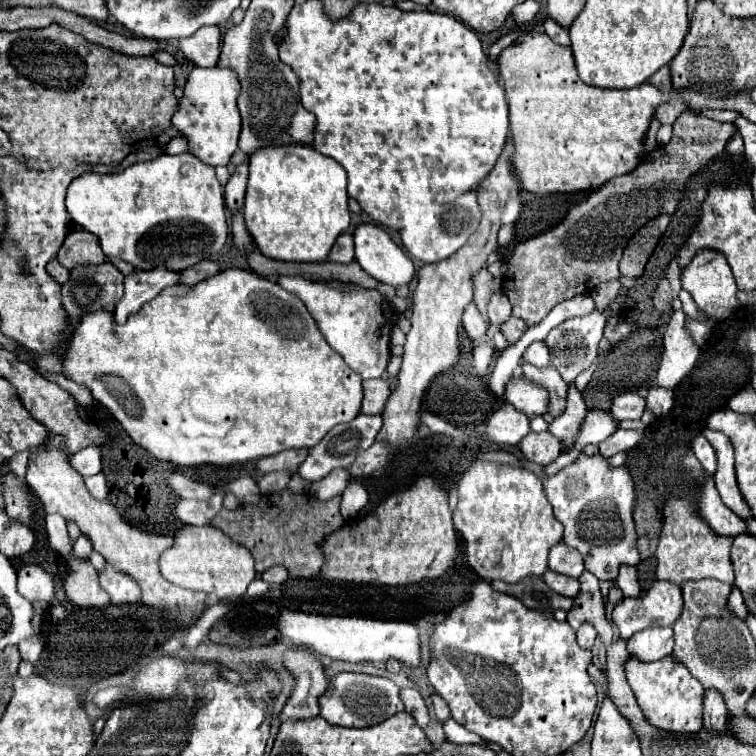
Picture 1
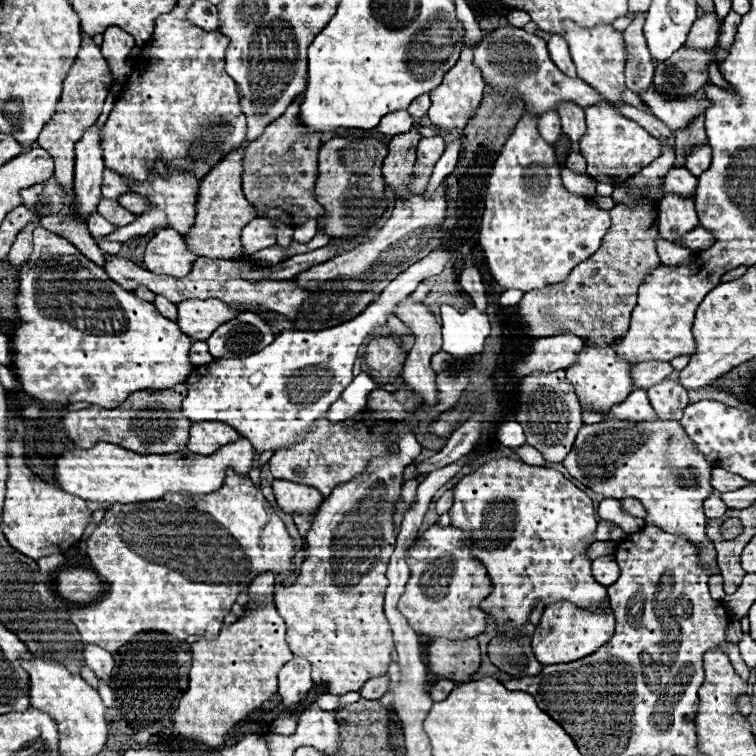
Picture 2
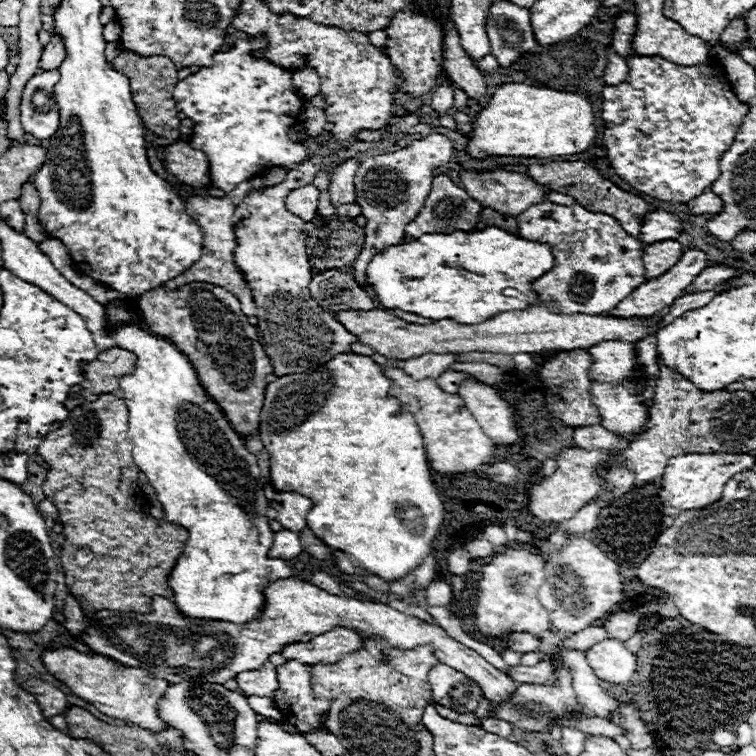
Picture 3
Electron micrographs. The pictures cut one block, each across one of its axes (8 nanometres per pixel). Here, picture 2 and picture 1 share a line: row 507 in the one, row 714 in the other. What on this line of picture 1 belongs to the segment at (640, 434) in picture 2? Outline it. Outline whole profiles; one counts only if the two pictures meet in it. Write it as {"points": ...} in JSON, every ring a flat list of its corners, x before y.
{"points":[[630,656,624,664,624,670,638,706,652,726,678,734,692,734,702,728,702,706,706,690,696,678,692,678,682,662,676,662,674,656,656,662,640,662,638,658]]}

